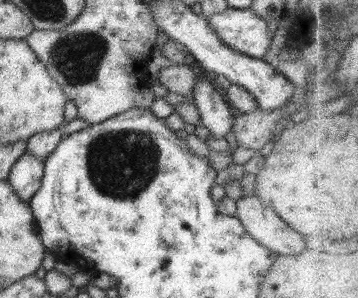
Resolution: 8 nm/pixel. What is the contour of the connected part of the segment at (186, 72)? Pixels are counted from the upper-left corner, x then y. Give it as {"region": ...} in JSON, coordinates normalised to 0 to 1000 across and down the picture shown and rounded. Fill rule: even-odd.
{"region":[[[480,211],[453,225],[441,268],[469,309],[500,315],[536,342],[547,289],[550,232],[545,218]]]}

